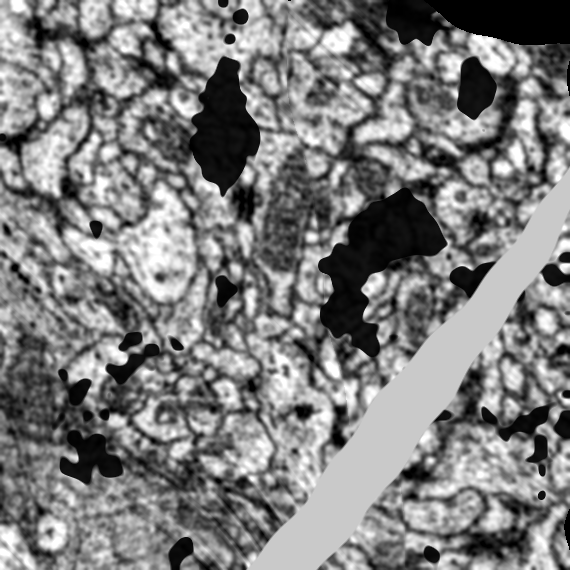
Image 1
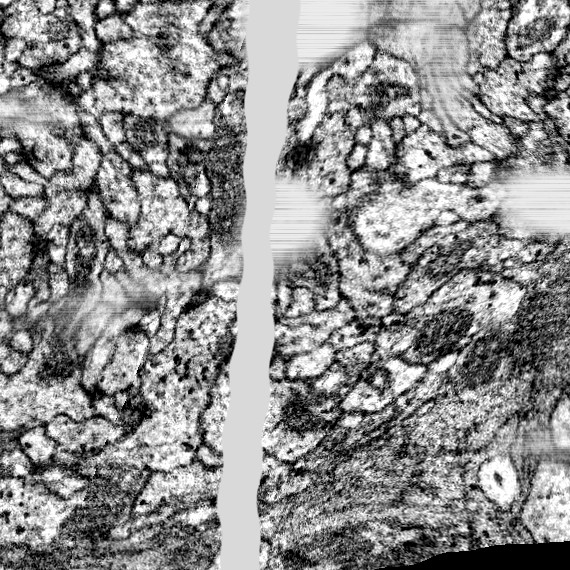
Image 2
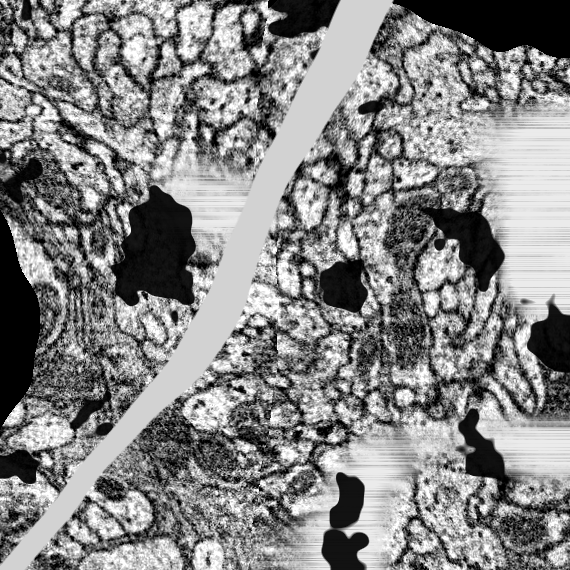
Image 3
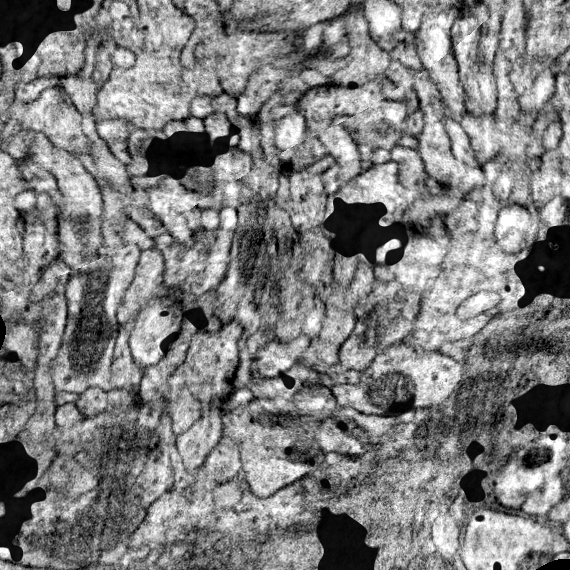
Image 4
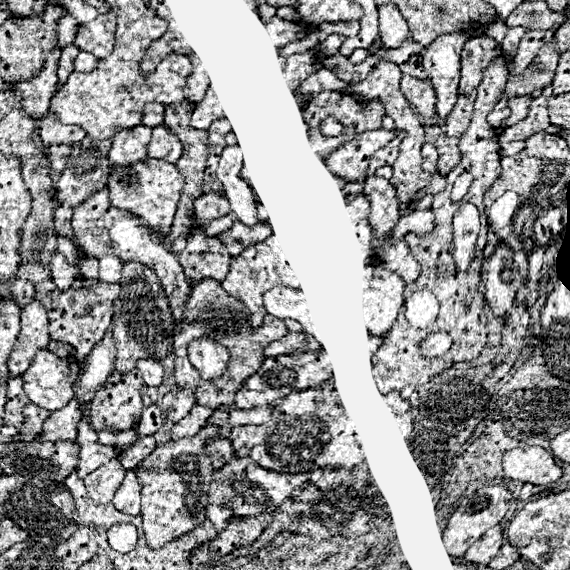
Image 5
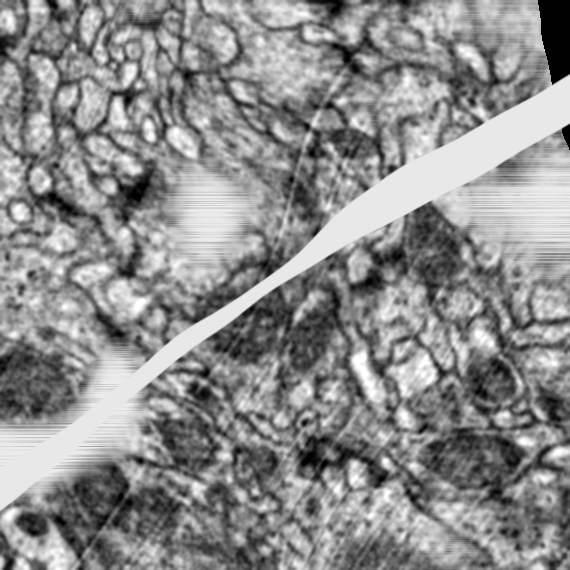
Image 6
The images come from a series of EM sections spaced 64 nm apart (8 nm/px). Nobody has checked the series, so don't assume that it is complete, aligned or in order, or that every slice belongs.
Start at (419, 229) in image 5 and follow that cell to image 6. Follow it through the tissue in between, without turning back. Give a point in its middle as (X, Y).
(60, 240)

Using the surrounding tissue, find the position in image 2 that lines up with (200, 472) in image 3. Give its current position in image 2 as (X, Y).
(495, 380)

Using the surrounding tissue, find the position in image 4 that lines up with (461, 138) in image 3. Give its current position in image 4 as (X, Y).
(136, 96)

